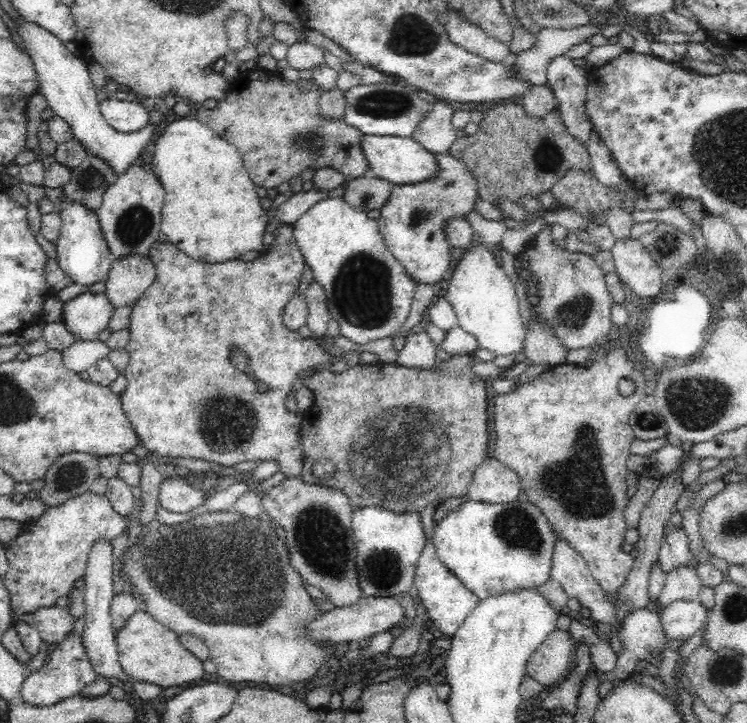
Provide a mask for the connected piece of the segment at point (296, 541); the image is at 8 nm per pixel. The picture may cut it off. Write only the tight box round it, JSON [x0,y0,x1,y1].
[241,477,362,606]

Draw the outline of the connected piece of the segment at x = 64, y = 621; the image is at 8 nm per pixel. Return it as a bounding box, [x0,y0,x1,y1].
[33,605,75,645]

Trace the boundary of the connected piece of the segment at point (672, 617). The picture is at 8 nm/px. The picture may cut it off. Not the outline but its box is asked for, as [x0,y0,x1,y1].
[659,600,707,646]

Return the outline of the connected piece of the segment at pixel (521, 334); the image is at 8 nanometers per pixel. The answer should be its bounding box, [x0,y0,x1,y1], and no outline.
[444,244,526,356]

